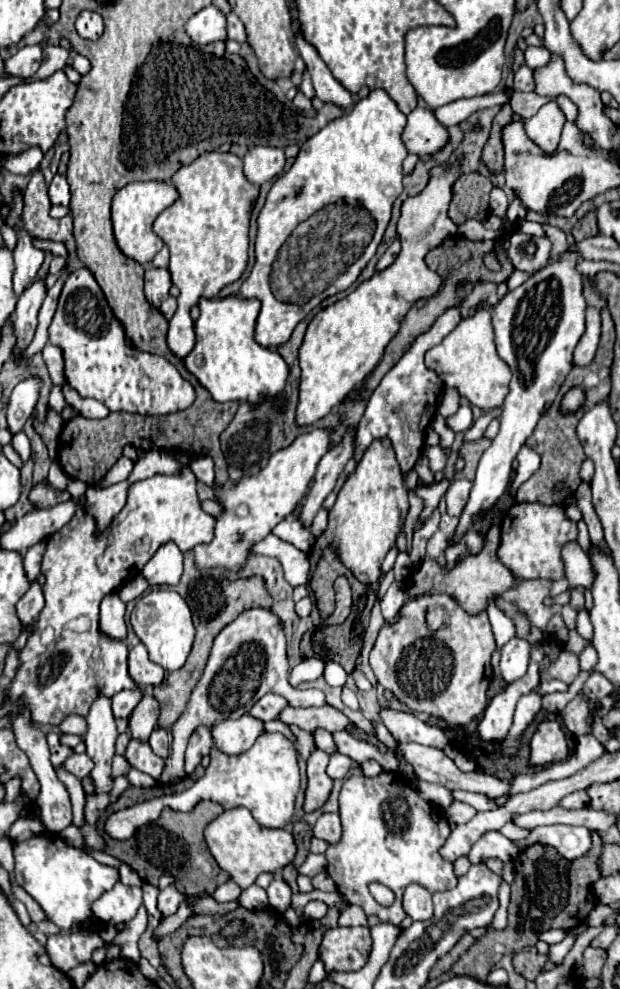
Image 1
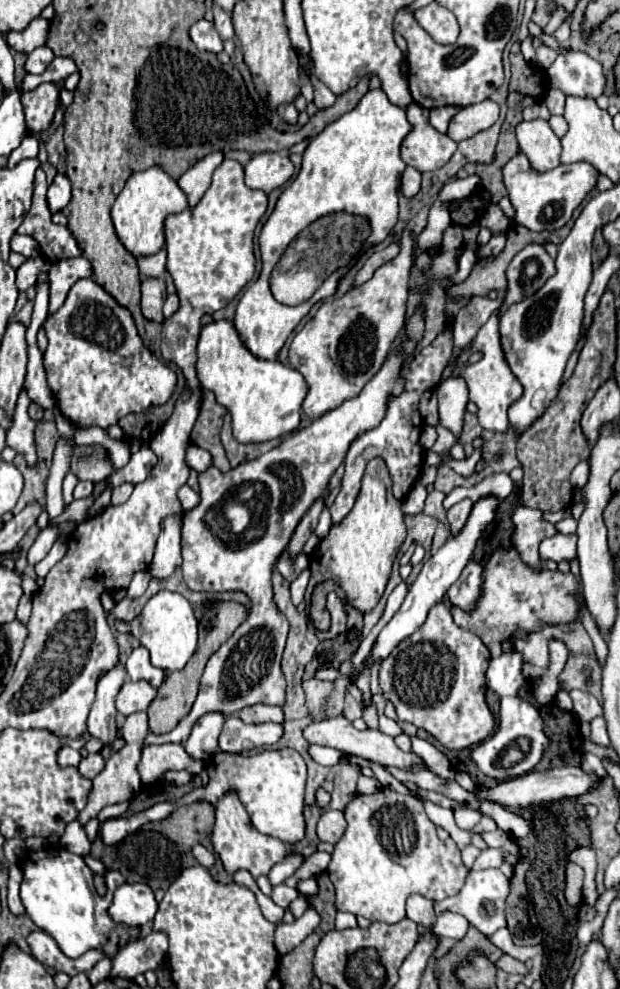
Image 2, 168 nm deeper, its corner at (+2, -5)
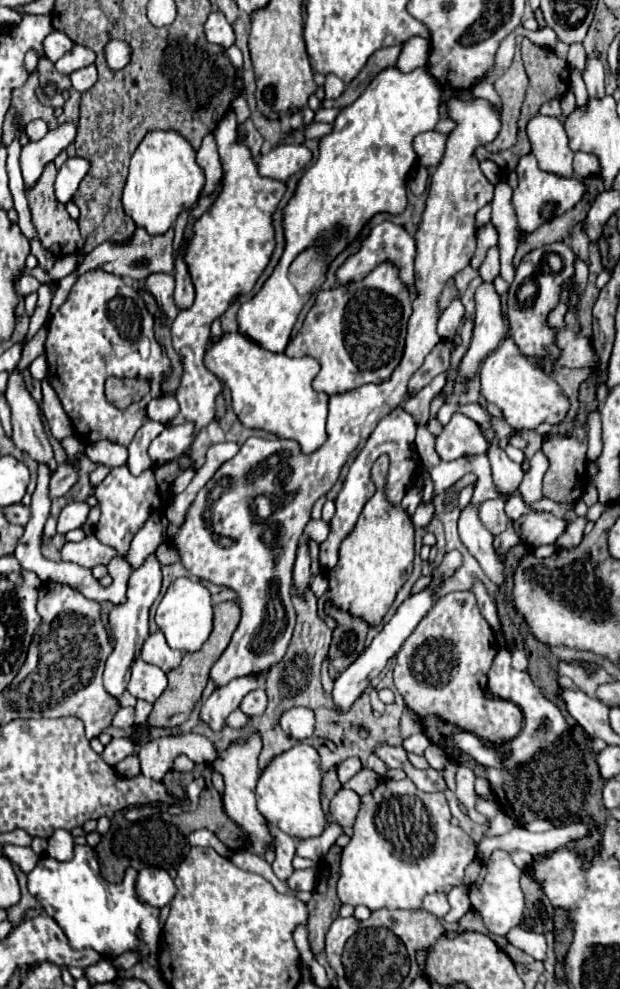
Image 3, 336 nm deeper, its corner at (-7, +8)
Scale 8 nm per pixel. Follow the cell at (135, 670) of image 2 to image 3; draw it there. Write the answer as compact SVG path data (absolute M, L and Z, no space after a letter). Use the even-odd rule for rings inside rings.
M157 630L155 634L151 634L145 644L143 644L143 650L141 650L141 658L149 664L155 664L159 666L163 672L169 672L173 668L179 666L181 658L183 658L183 652L179 650L173 650L167 646L165 642L165 636L161 630Z

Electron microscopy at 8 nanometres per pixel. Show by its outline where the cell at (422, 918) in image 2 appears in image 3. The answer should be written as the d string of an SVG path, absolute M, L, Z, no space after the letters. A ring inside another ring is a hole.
M435 892L435 894L427 894L423 900L423 908L431 914L435 914L437 918L443 918L449 912L449 902L447 902L447 894Z

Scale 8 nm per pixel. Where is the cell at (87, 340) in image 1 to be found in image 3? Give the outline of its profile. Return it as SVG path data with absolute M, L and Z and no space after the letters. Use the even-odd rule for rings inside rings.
M103 270L81 274L67 300L51 316L45 356L49 364L47 380L73 424L75 438L85 446L99 440L129 446L135 432L149 420L149 400L163 396L159 384L171 372L169 358L153 336L153 316L147 312L143 298L123 278ZM109 376L145 378L151 382L151 392L129 408L119 410L105 398L105 380Z

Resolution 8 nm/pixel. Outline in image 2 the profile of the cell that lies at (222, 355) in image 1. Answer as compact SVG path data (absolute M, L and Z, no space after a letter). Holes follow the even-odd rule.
M218 319L202 327L196 377L200 385L210 389L216 401L230 411L234 437L240 443L270 441L300 425L300 407L306 397L304 377L280 361L266 361L252 355L242 343L234 323L228 319Z

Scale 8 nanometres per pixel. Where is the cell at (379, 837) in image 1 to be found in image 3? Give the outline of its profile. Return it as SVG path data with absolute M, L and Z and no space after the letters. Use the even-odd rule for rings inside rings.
M383 778L379 782L379 786L371 794L365 794L361 798L361 810L359 810L357 820L353 824L351 842L343 848L343 856L341 856L341 876L339 876L339 882L337 882L337 896L339 896L339 900L343 904L367 906L369 910L379 910L379 908L389 908L389 910L421 910L421 902L423 902L425 894L429 894L429 892L449 892L453 886L463 884L465 868L475 860L475 854L477 854L477 846L471 840L471 836L463 828L451 824L451 812L449 812L449 806L447 806L447 800L445 800L443 792L433 792L433 794L421 792L409 778L399 780L399 782Z

